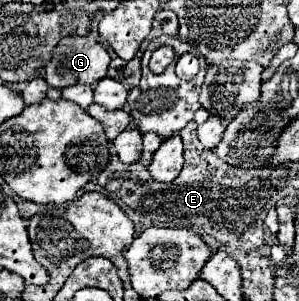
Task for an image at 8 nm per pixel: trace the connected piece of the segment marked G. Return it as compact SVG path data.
M66 36L52 50L52 58L46 64L46 82L52 88L60 88L60 90L66 86L72 86L72 84L94 86L96 82L100 82L106 76L108 64L110 64L110 54L94 38L90 38L90 36L86 36L86 38Z

